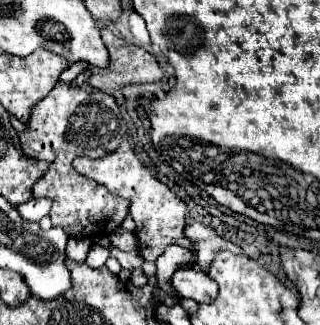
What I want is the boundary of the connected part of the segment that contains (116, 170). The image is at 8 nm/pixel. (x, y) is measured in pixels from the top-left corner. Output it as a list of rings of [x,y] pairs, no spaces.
[[[123,143],[115,153],[109,153],[103,159],[93,161],[87,157],[77,157],[72,165],[81,175],[95,179],[97,183],[105,185],[113,195],[119,195],[131,203],[129,213],[133,221],[137,223],[135,235],[139,239],[139,253],[145,261],[155,263],[157,257],[163,255],[163,251],[169,245],[179,245],[179,247],[185,247],[187,251],[193,251],[193,243],[183,233],[187,217],[189,217],[187,205],[165,183],[153,177],[153,173],[133,153],[129,143]]]

